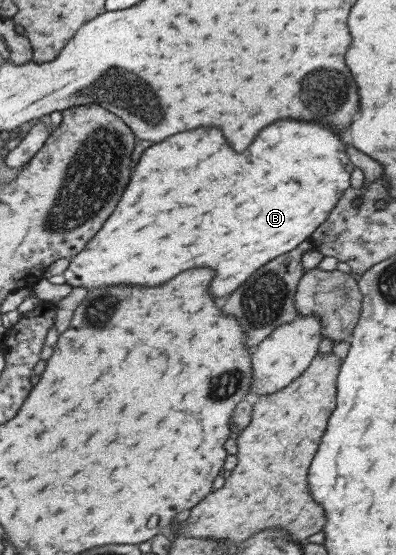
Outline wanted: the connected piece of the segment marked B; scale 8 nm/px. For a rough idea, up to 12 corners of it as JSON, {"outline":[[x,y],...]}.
{"outline":[[217,127],[143,151],[63,273],[225,297],[329,217],[333,127]]}

